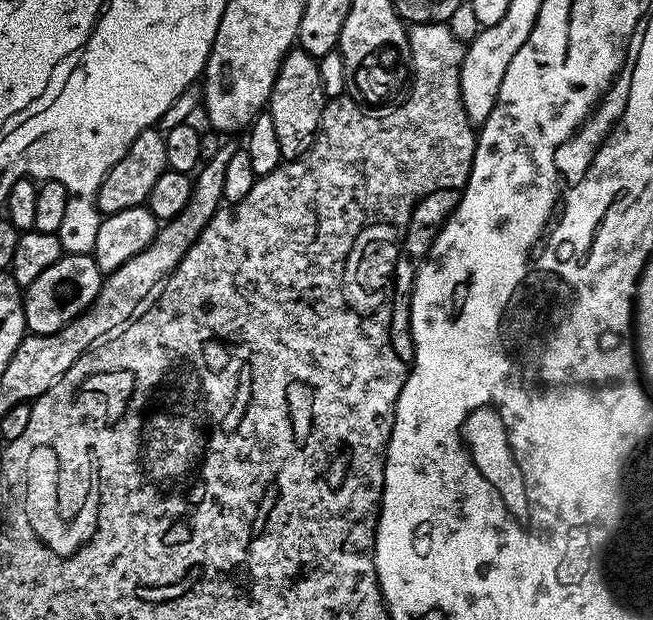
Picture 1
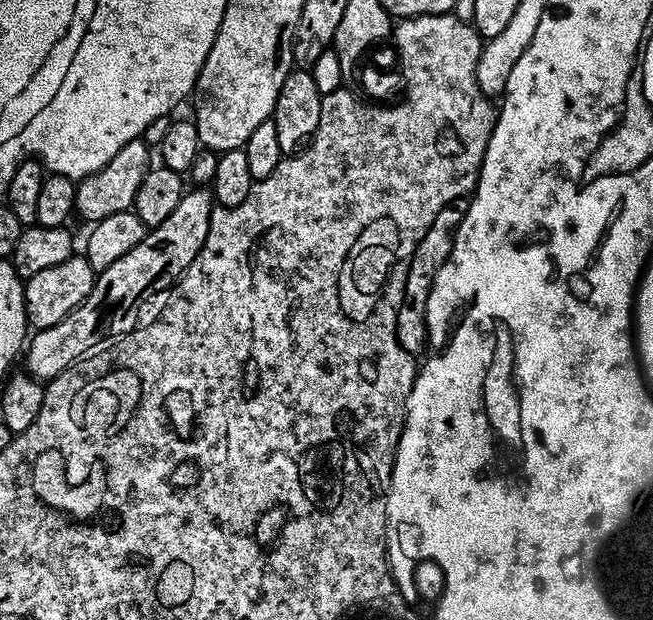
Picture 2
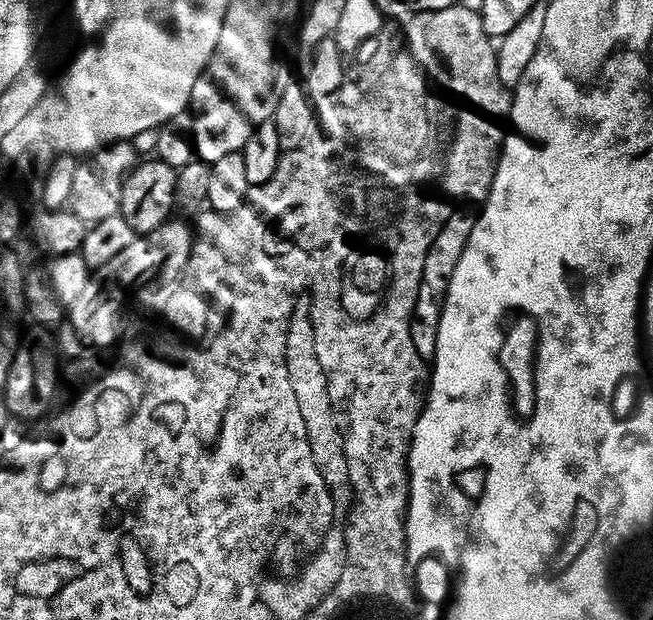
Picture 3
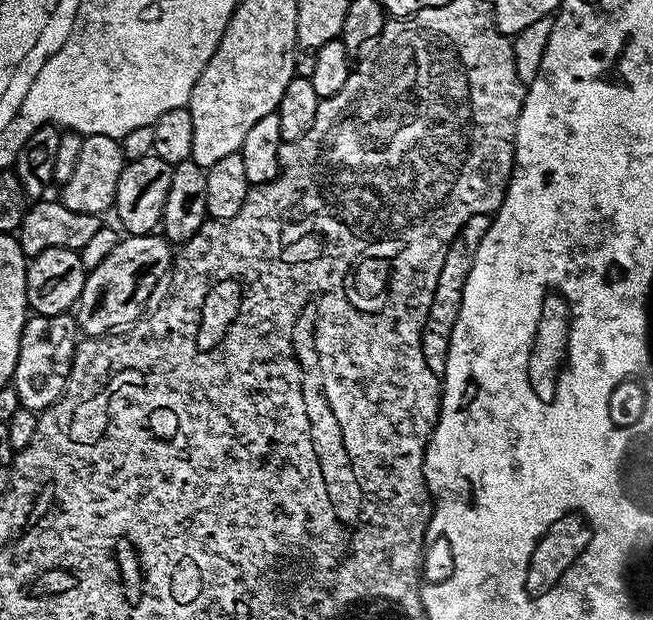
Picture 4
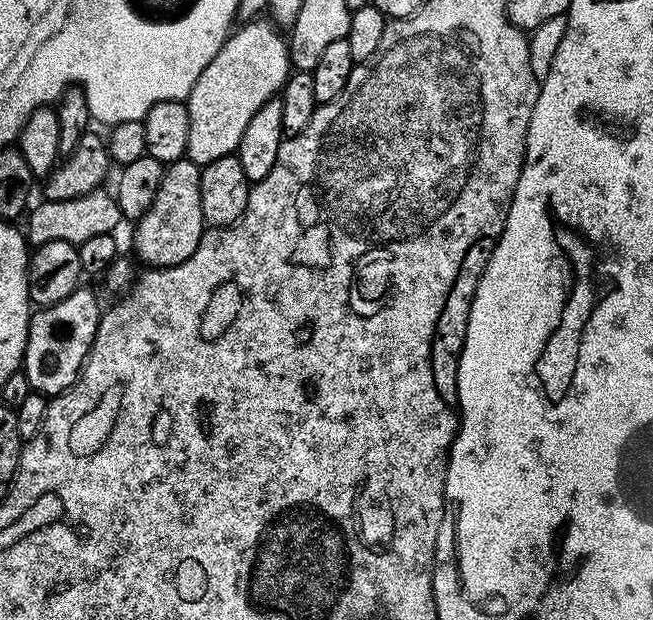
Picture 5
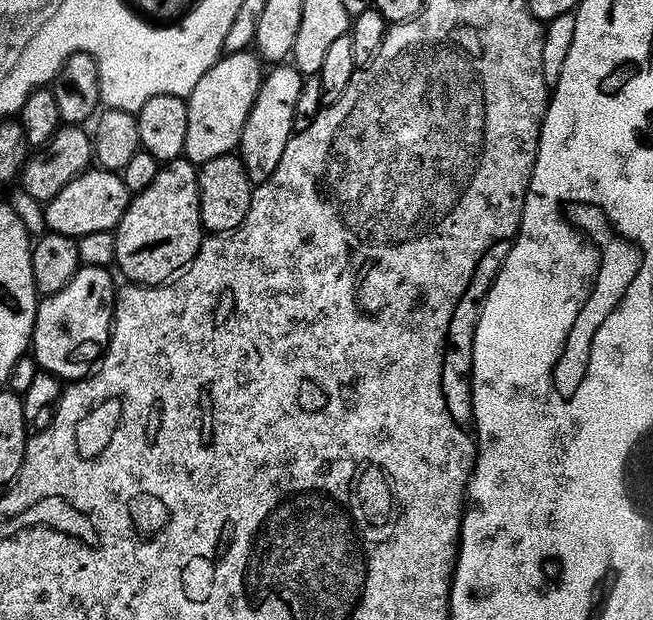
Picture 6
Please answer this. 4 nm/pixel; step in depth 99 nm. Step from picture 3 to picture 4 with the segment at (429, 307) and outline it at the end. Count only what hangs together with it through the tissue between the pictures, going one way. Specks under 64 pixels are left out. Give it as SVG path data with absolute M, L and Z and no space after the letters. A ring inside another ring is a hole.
M471 216L464 223L462 230L449 243L446 254L440 262L438 286L432 289L432 305L426 314L426 327L420 345L424 355L424 366L431 370L433 376L443 377L448 357L448 342L452 339L454 322L458 322L458 310L462 306L462 290L466 286L466 278L470 274L470 266L474 262L474 254L478 250L478 242L490 223L488 216Z

